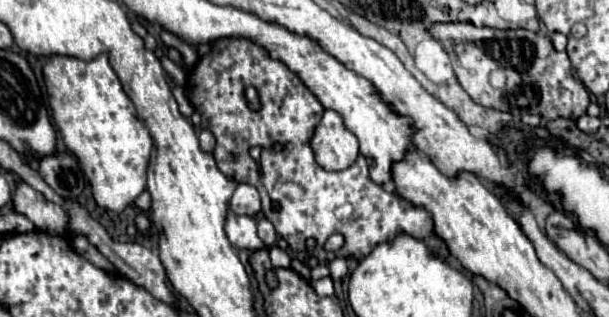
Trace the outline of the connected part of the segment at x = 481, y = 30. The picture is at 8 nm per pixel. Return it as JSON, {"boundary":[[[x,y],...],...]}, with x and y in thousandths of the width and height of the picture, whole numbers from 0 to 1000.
{"boundary":[[[754,66],[711,73],[704,85],[704,110],[727,142],[757,274],[773,300],[780,325],[793,338],[833,350],[842,369],[875,356],[895,375],[928,369],[928,375],[944,382],[961,356],[967,331],[967,293],[961,268],[938,230],[938,199],[934,199],[931,167],[911,161],[901,117],[892,117],[865,91],[803,91],[803,85],[780,85],[777,73],[754,73]]]}

